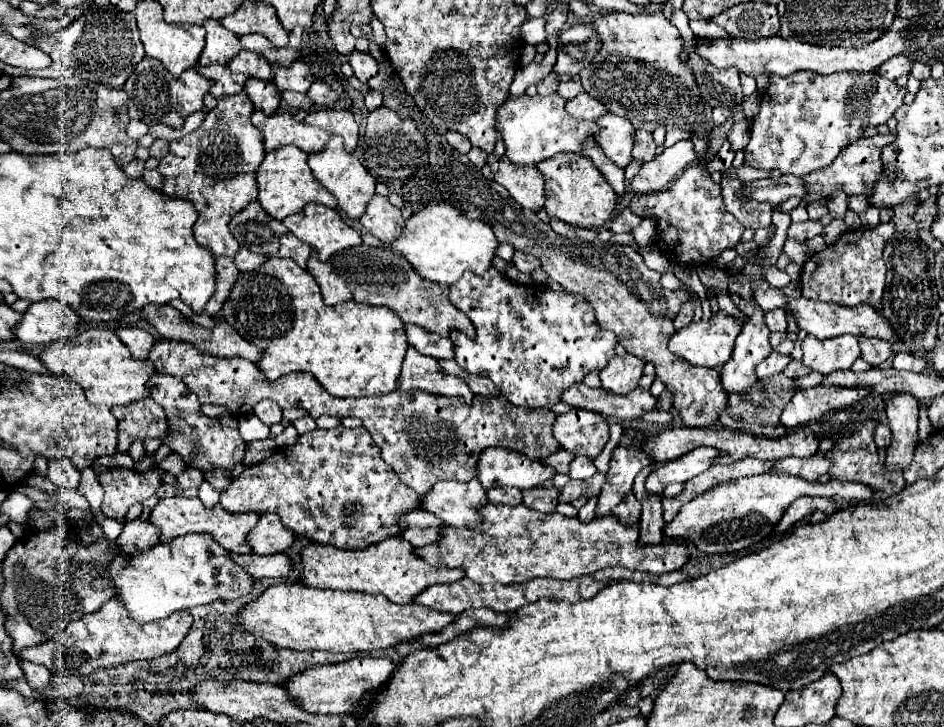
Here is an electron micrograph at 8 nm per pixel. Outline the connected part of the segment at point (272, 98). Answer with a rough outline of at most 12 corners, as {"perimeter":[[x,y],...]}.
{"perimeter":[[249,78],[245,94],[255,108],[275,114],[281,92],[267,80]]}

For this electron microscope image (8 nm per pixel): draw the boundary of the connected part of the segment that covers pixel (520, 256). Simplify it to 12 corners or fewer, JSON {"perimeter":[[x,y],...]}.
{"perimeter":[[515,250],[513,264],[519,272],[531,274],[541,268],[535,256]]}

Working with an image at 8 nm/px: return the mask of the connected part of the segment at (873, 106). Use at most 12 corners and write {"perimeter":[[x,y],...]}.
{"perimeter":[[877,72],[771,76],[745,164],[805,176],[905,86]]}

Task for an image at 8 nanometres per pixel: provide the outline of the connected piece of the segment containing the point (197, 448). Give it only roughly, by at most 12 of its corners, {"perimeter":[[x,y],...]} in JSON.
{"perimeter":[[173,376],[149,380],[165,444],[199,470],[233,470],[247,444]]}

